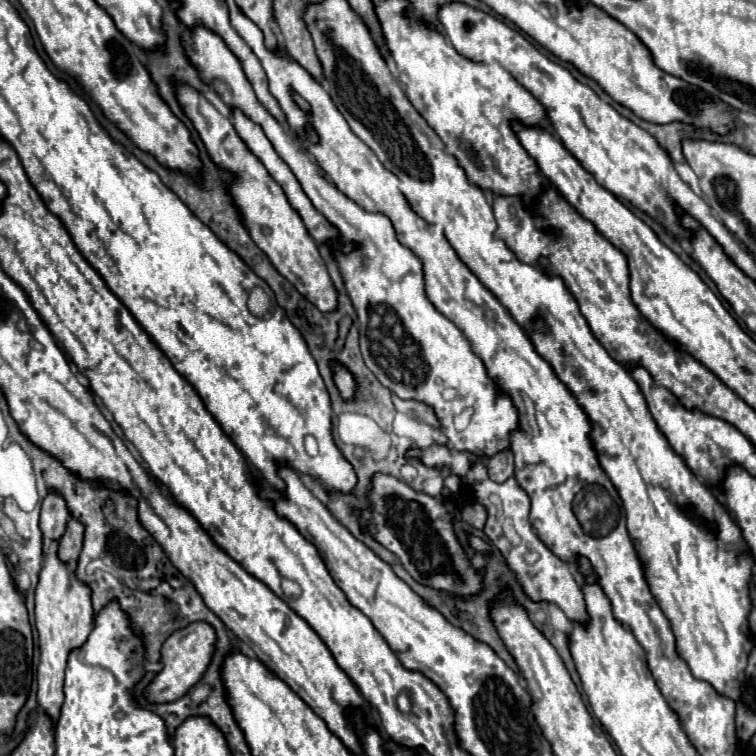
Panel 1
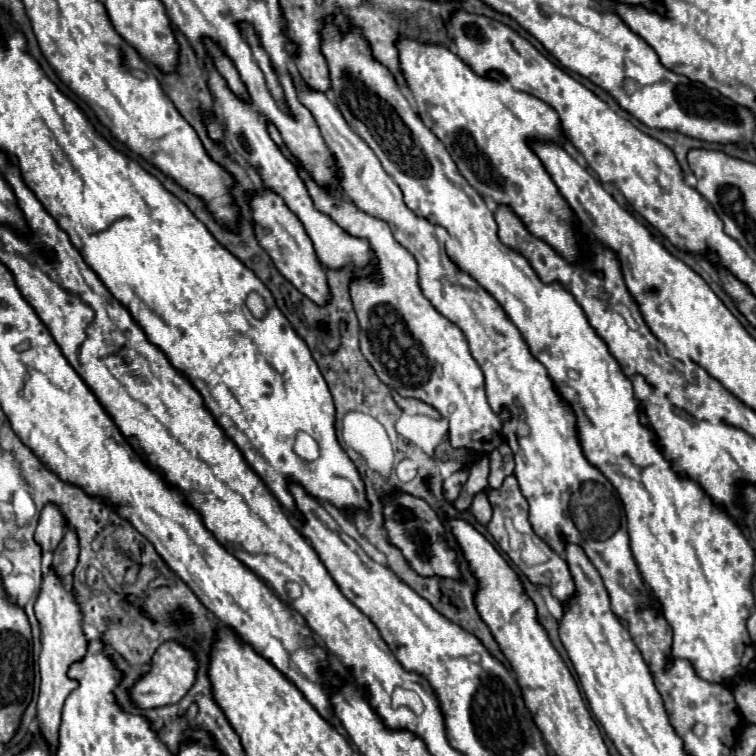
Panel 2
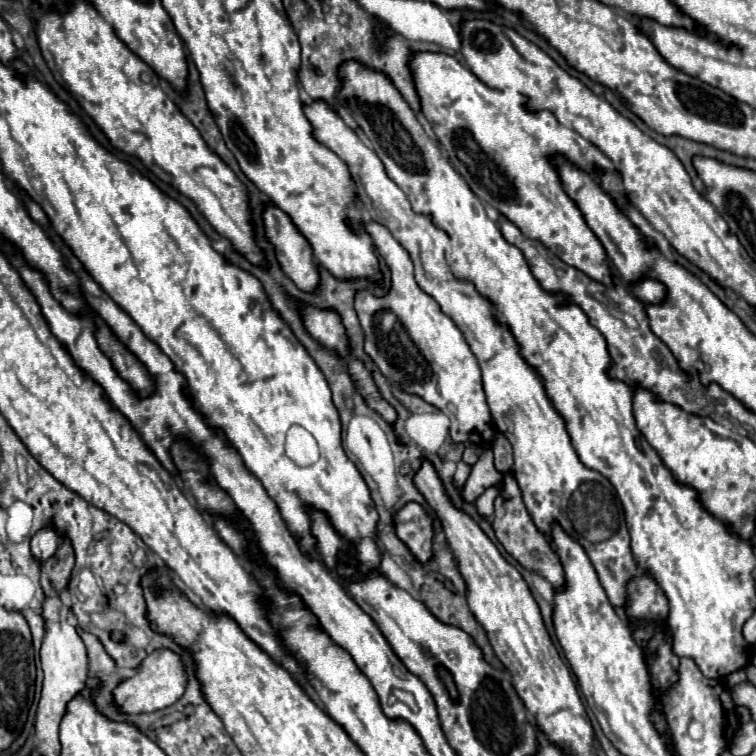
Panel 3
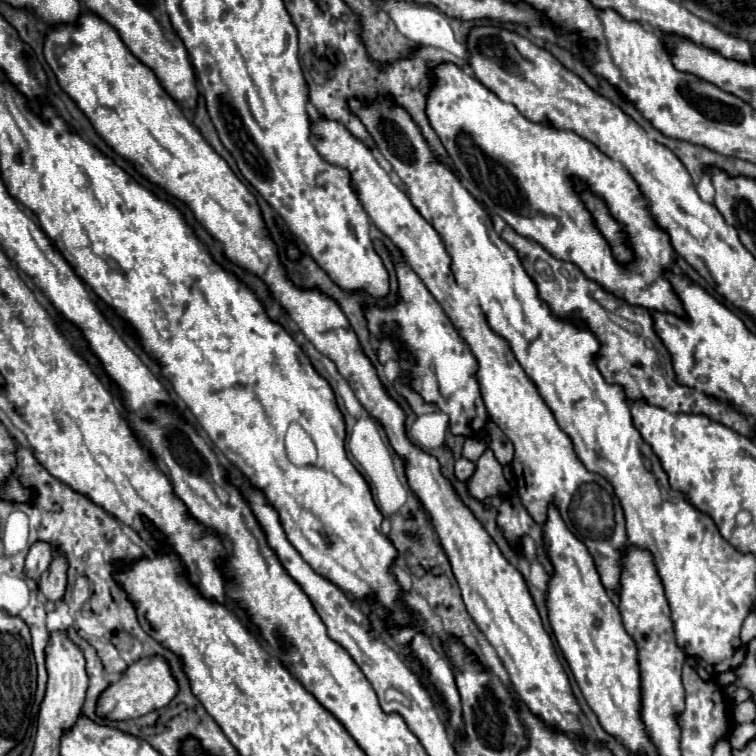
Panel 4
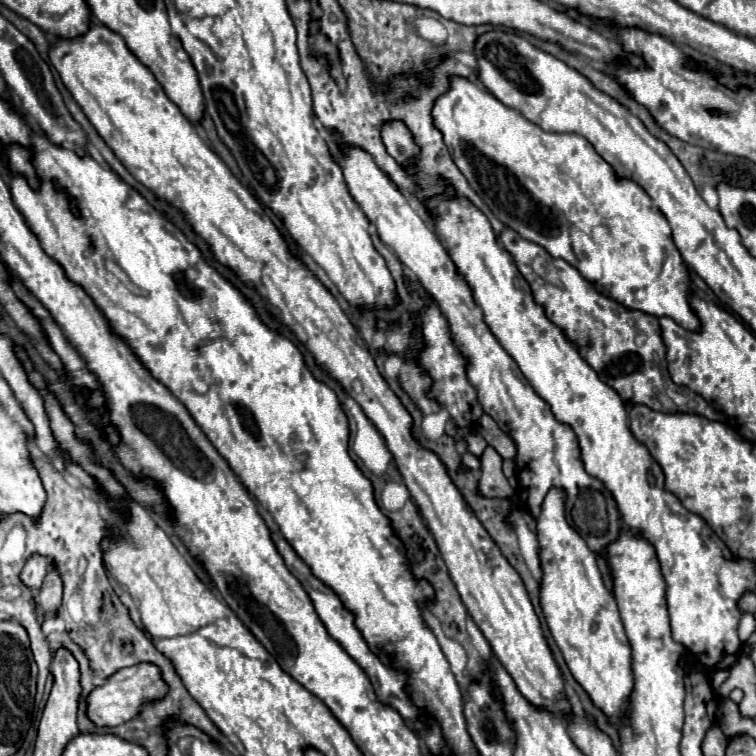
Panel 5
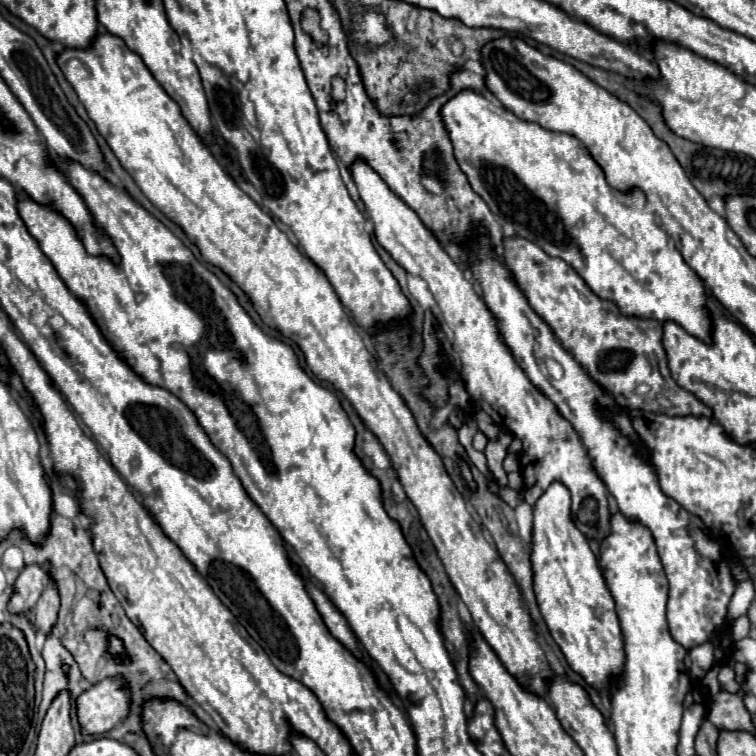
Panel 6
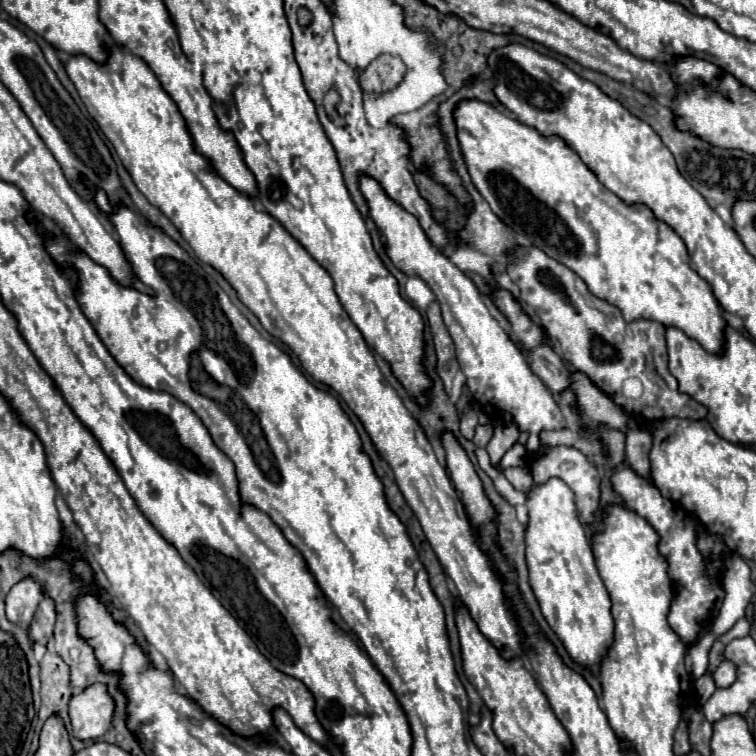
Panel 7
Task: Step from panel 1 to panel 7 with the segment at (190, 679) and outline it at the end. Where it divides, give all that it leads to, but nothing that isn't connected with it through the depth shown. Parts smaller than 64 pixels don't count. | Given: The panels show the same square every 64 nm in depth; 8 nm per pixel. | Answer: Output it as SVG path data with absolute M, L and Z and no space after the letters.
M92 684L68 702L72 734L78 740L94 740L104 736L112 726L114 700L104 684Z

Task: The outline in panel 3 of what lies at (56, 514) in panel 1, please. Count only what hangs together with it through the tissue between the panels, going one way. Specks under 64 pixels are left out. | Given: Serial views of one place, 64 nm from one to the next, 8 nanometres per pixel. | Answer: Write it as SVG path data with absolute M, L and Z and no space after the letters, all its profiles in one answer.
M40 530L40 532L36 532L30 538L32 558L38 560L40 566L44 566L44 562L54 556L58 544L60 544L60 536L56 534L56 530Z

